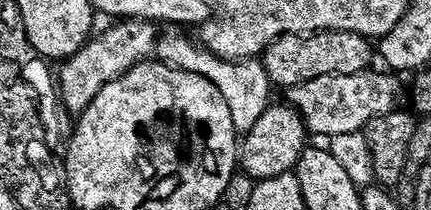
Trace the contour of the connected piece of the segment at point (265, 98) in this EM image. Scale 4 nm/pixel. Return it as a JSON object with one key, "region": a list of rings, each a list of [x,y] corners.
{"region":[[[167,36],[159,44],[158,59],[165,64],[170,64],[177,68],[183,68],[187,72],[192,72],[203,77],[208,85],[211,84],[219,91],[221,99],[227,103],[227,112],[231,115],[231,124],[236,133],[246,134],[257,126],[257,118],[265,114],[265,110],[272,103],[273,85],[265,66],[258,59],[221,60],[206,47],[194,44],[187,36]]]}

